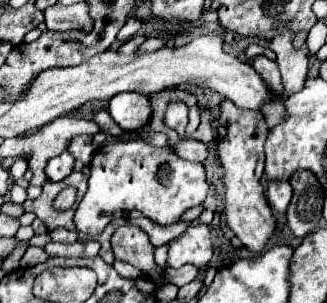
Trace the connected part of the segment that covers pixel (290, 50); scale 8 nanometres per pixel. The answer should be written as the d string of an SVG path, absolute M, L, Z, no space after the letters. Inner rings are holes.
M282 32L270 42L270 50L276 54L276 62L282 74L282 84L286 88L286 94L294 94L302 90L308 74L308 50L306 46L294 48L292 38L294 36L290 32Z

